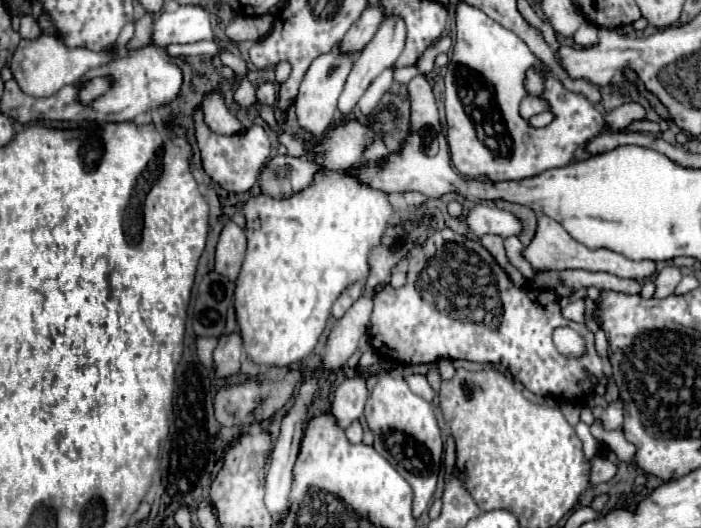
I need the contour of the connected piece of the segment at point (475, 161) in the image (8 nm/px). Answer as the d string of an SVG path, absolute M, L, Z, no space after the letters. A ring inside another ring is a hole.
M465 3L457 5L455 21L457 37L445 73L445 111L451 161L461 175L489 177L491 181L533 177L545 169L571 163L575 151L603 131L603 115L593 103L583 93L565 89L513 31ZM529 69L545 75L545 87L539 97L549 103L553 113L553 121L541 129L529 125L519 113L521 101L529 95L525 87Z

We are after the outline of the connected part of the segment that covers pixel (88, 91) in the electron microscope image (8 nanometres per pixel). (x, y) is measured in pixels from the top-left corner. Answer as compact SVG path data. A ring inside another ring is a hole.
M105 77L85 83L85 87L81 89L81 101L93 101L93 97L99 97L101 93L105 93L105 89L109 89L109 79Z

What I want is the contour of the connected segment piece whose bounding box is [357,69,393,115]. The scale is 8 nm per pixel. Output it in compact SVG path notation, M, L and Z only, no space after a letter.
M385 69L385 71L367 87L367 91L363 93L363 97L359 99L359 105L357 105L363 115L371 115L371 113L377 109L383 93L389 91L389 87L391 87L391 81L393 81L393 69Z

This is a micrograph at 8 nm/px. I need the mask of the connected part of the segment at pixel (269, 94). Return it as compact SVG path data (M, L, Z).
M267 81L267 83L257 87L257 101L261 105L269 105L271 109L275 109L277 97L279 97L277 93L279 93L279 85L275 81Z

